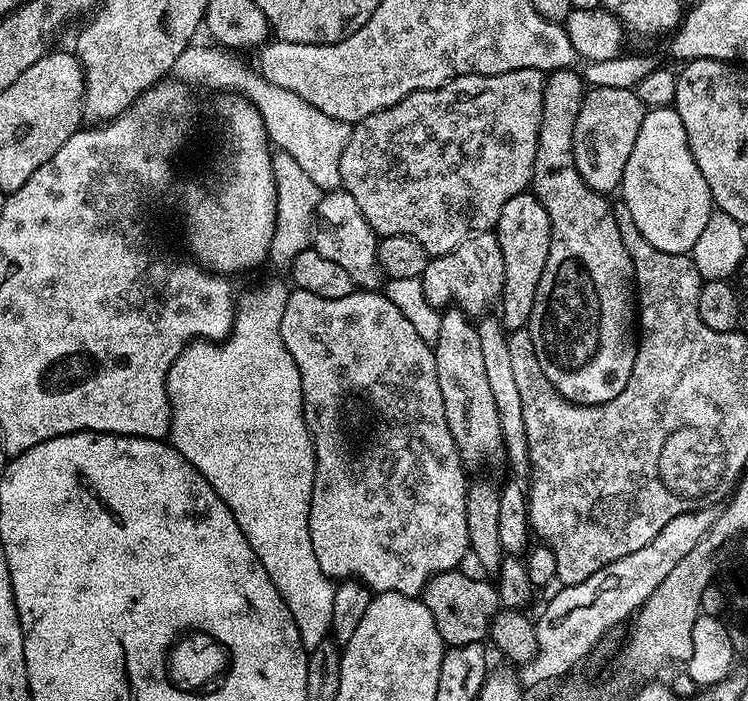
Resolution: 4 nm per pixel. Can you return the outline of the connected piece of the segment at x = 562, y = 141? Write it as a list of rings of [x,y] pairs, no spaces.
[[[572,68],[557,69],[547,77],[544,86],[538,150],[534,154],[530,190],[540,199],[542,206],[546,206],[552,241],[526,331],[534,338],[534,354],[538,354],[542,374],[550,378],[550,386],[554,386],[562,398],[571,404],[605,404],[618,398],[618,394],[626,390],[626,382],[630,382],[638,343],[638,308],[634,303],[634,266],[622,242],[622,234],[618,234],[618,222],[612,213],[609,197],[586,186],[574,166],[574,122],[585,91],[581,73]]]

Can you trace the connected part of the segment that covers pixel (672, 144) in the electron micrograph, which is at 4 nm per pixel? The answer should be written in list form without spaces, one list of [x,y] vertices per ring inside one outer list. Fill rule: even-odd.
[[[675,106],[645,111],[638,138],[634,142],[634,150],[630,150],[630,158],[626,161],[618,196],[626,210],[630,210],[634,226],[638,226],[639,233],[642,238],[646,238],[646,242],[650,242],[650,246],[666,250],[666,254],[683,256],[691,253],[694,242],[698,242],[702,230],[706,230],[706,222],[710,222],[714,201],[710,186],[706,186],[706,178],[702,178],[702,170],[698,170],[698,162],[694,162],[694,154],[686,138],[686,126],[682,126],[682,118],[678,118]]]

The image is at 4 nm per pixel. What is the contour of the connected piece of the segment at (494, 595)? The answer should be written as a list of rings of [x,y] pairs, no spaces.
[[[459,569],[433,576],[423,590],[422,599],[449,647],[481,643],[489,635],[492,619],[501,607],[498,589],[491,581],[467,578]]]

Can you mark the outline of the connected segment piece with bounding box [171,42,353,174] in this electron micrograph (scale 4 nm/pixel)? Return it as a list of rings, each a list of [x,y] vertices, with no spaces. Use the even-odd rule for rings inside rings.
[[[193,42],[188,45],[186,50],[182,50],[182,54],[178,54],[178,62],[174,62],[171,75],[179,80],[181,84],[189,86],[197,86],[201,84],[204,88],[220,88],[216,90],[235,90],[237,93],[247,96],[248,101],[252,103],[258,110],[258,114],[262,114],[262,122],[266,126],[266,134],[269,141],[277,149],[290,154],[302,166],[302,168],[310,173],[319,174],[319,172],[339,173],[340,163],[342,162],[342,152],[346,150],[346,146],[352,137],[353,125],[342,122],[338,118],[330,118],[330,114],[322,114],[322,110],[318,110],[314,106],[310,106],[310,102],[306,102],[306,98],[298,98],[298,94],[290,94],[290,90],[282,90],[282,86],[274,86],[274,82],[270,82],[265,76],[260,75],[255,67],[243,64],[240,60],[235,60],[233,53],[228,50],[221,50],[219,47],[211,46],[207,48],[201,42]]]

